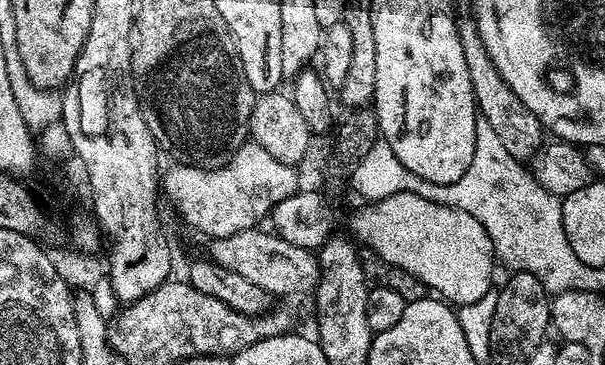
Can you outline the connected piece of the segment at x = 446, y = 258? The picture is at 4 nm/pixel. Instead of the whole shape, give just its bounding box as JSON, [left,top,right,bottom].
[422,198,496,306]

